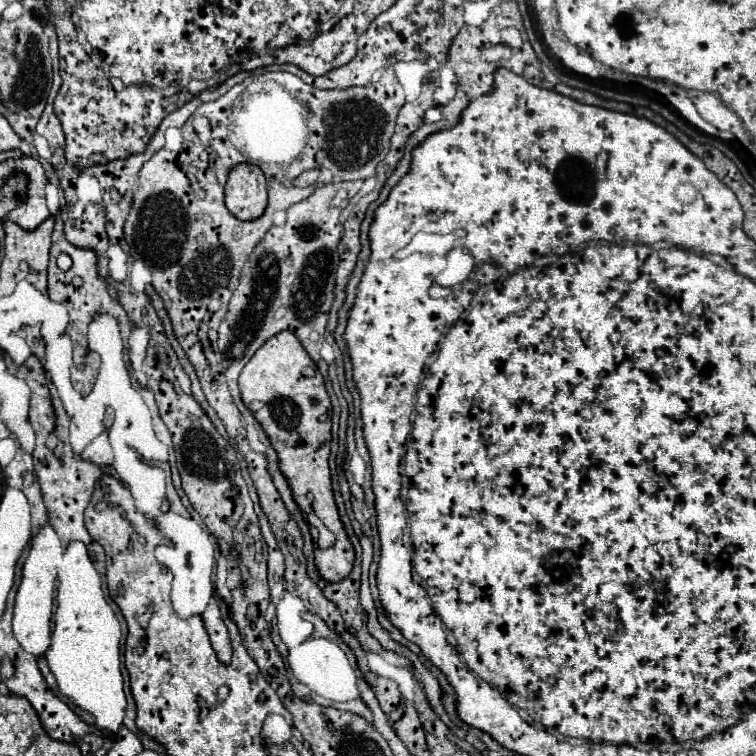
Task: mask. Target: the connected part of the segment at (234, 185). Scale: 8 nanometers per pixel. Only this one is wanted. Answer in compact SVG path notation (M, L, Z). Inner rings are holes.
M238 164L226 182L226 208L238 220L256 220L268 204L266 176L258 166Z

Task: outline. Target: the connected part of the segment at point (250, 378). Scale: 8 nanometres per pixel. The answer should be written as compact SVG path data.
M280 332L252 356L242 370L238 384L246 406L254 400L264 404L258 412L254 412L254 416L278 452L280 470L288 478L298 506L304 514L310 510L316 512L324 526L336 536L334 546L326 550L316 548L314 558L316 568L326 582L340 582L350 574L356 554L344 532L332 494L332 474L328 466L332 446L332 404L322 374L316 370L316 364L310 360L300 340L292 332Z

